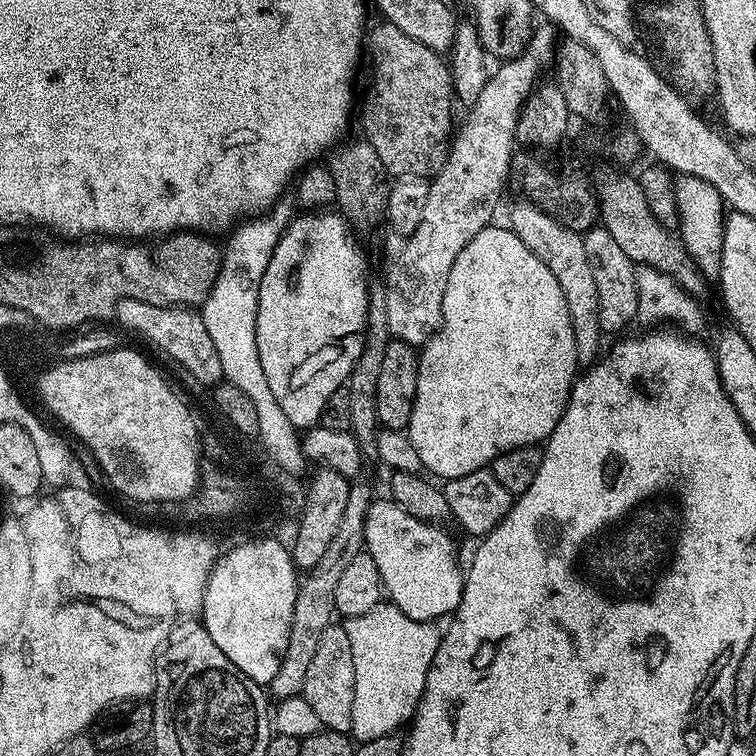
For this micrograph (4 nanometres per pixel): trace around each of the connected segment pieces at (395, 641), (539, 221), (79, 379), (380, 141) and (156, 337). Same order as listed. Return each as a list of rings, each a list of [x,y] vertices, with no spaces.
[[[381,602],[366,614],[353,616],[344,624],[346,634],[350,638],[350,654],[354,654],[354,710],[351,735],[357,741],[393,735],[415,716],[416,707],[420,705],[424,693],[428,671],[440,645],[442,632],[436,627],[435,623],[415,620],[402,614],[402,610],[398,610],[391,602]]]
[[[533,201],[516,204],[509,214],[507,223],[518,238],[545,266],[558,278],[563,288],[564,297],[570,310],[574,326],[574,346],[576,358],[581,365],[588,366],[601,355],[600,323],[598,322],[598,288],[595,285],[593,271],[590,270],[589,259],[586,258],[584,239],[581,233],[574,232],[564,224],[557,222],[556,217],[542,211]]]
[[[123,346],[114,349],[112,352],[98,353],[90,357],[78,357],[77,360],[63,359],[53,363],[48,369],[50,369],[49,372],[40,380],[40,396],[44,399],[45,406],[81,440],[79,443],[83,447],[93,452],[94,458],[100,464],[101,473],[106,477],[106,480],[108,476],[109,482],[122,495],[129,496],[130,499],[137,500],[140,504],[168,504],[171,500],[184,502],[197,493],[198,485],[202,480],[202,475],[200,476],[200,473],[202,473],[200,465],[200,445],[202,441],[196,437],[197,431],[192,430],[191,410],[184,400],[183,402],[180,401],[179,394],[160,377],[159,370],[142,353],[135,352],[130,346]]]
[[[397,26],[392,28],[392,44],[396,44],[396,48],[392,48],[396,56],[392,56],[392,60],[384,56],[384,60],[380,60],[380,68],[370,68],[368,89],[364,92],[364,109],[360,112],[360,120],[364,123],[362,136],[370,142],[370,146],[374,146],[374,150],[378,150],[378,158],[382,158],[382,166],[389,177],[418,175],[432,178],[448,156],[450,133],[453,131],[454,91],[450,64],[441,53],[410,38]]]
[[[123,300],[116,308],[114,316],[125,324],[120,323],[125,329],[133,328],[134,331],[141,332],[146,339],[153,340],[162,351],[169,352],[190,375],[197,376],[202,383],[215,385],[224,376],[220,355],[199,311],[188,306]]]

